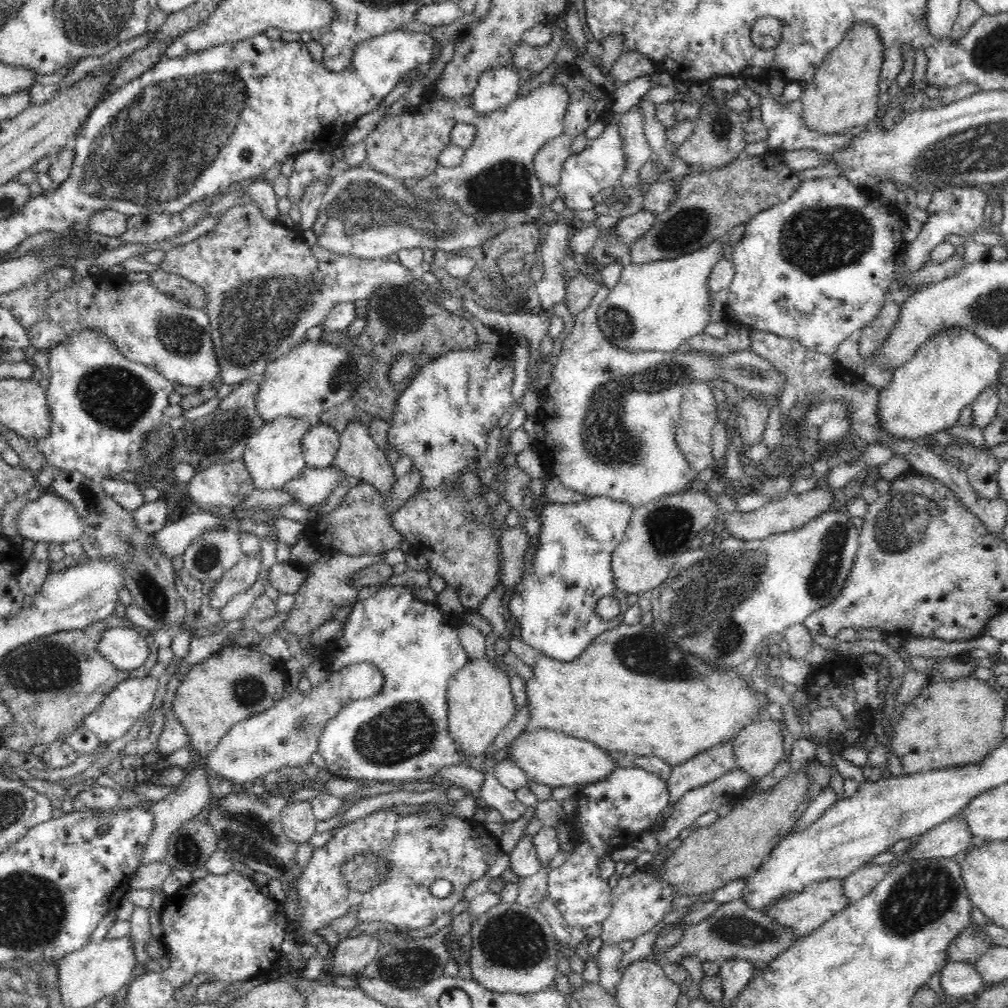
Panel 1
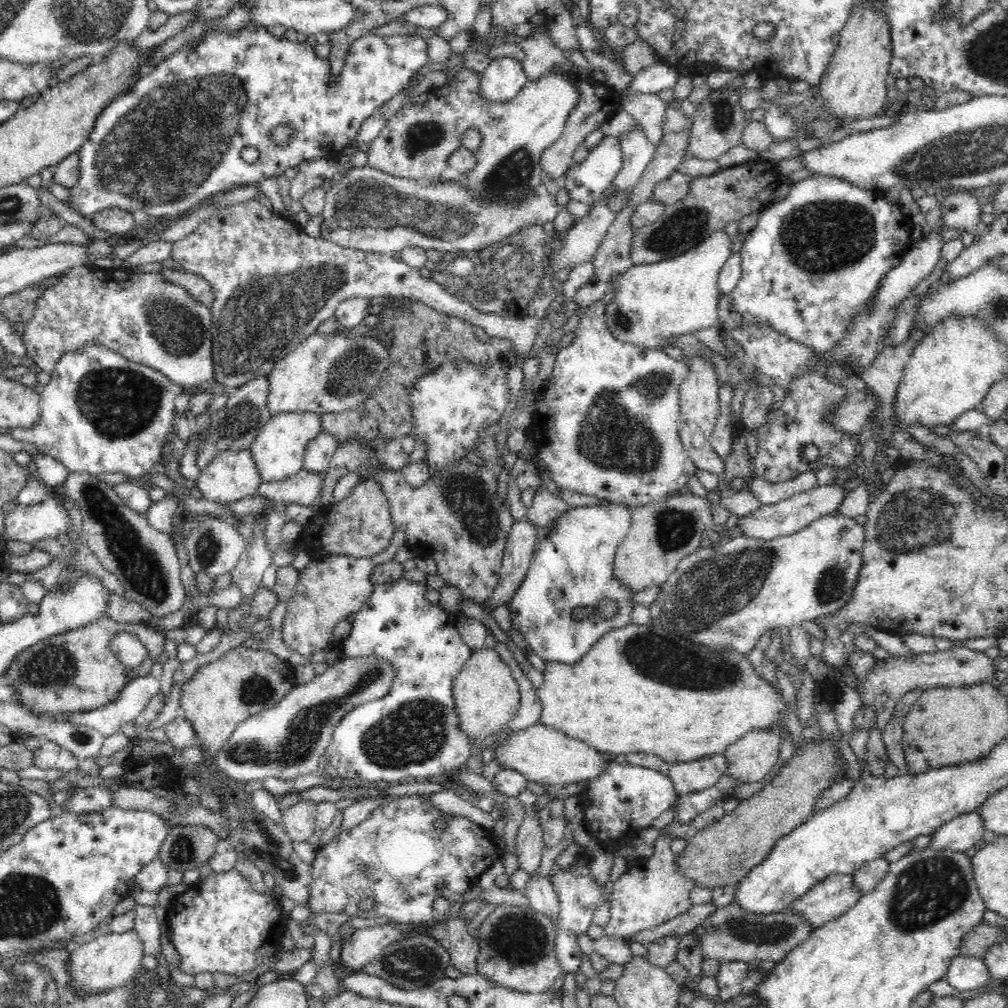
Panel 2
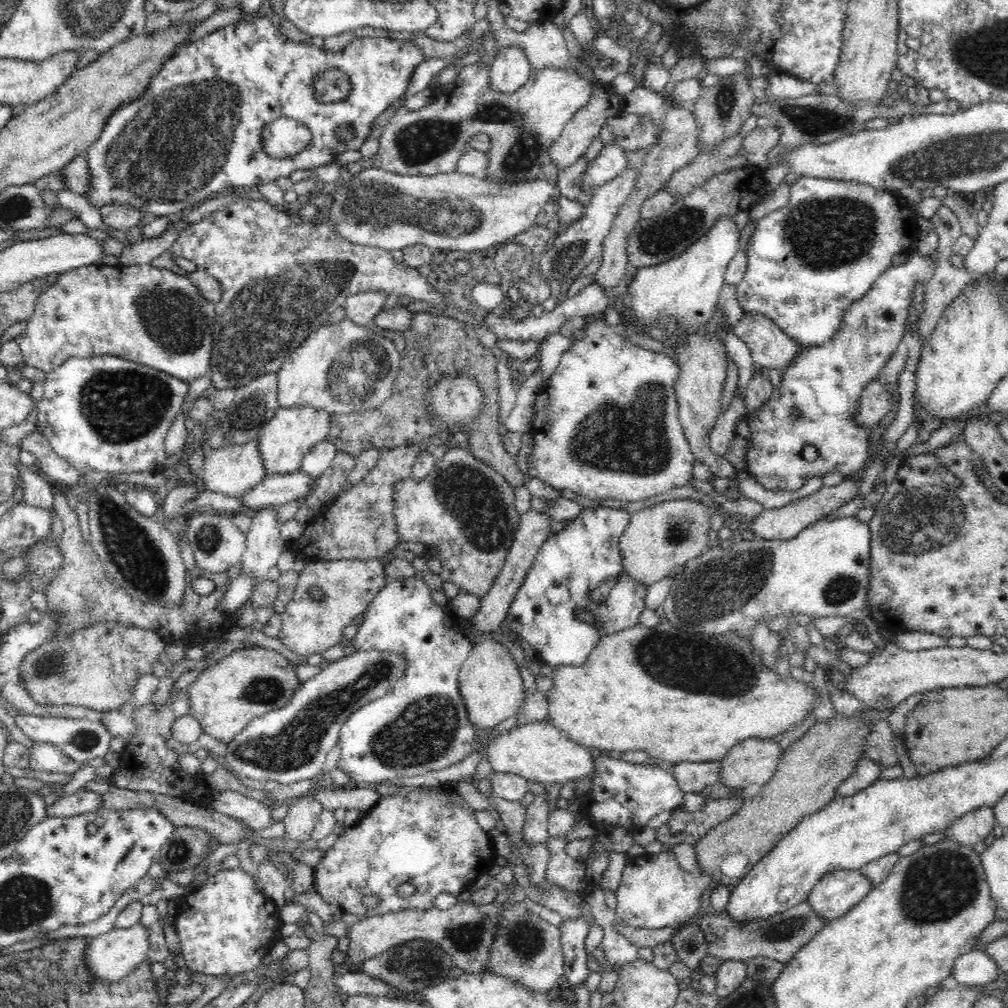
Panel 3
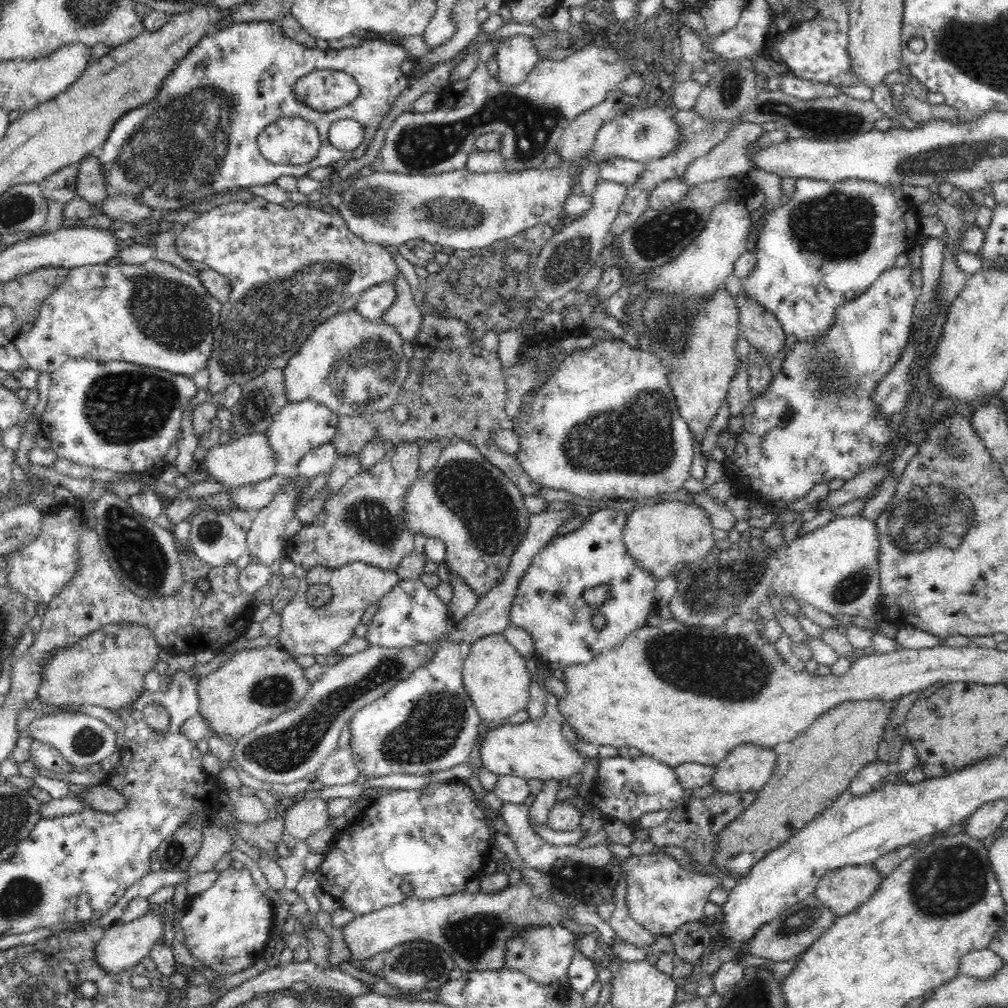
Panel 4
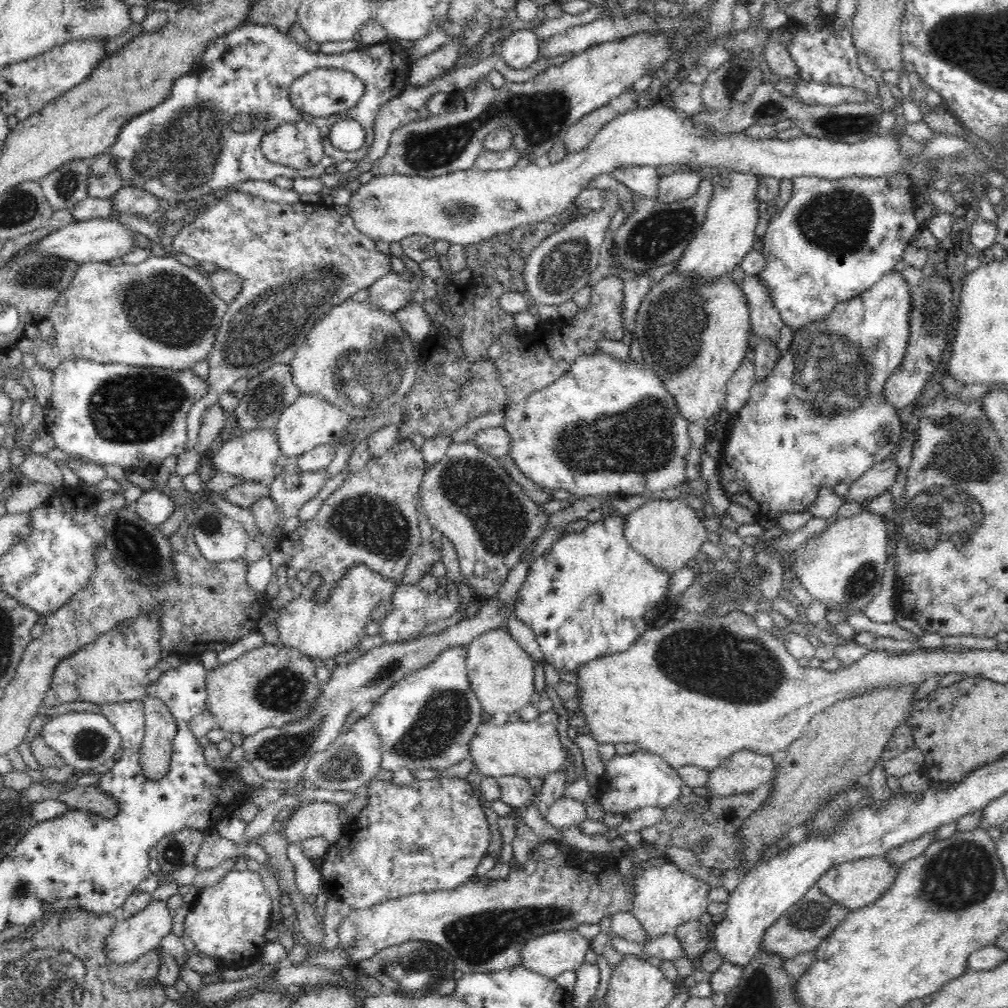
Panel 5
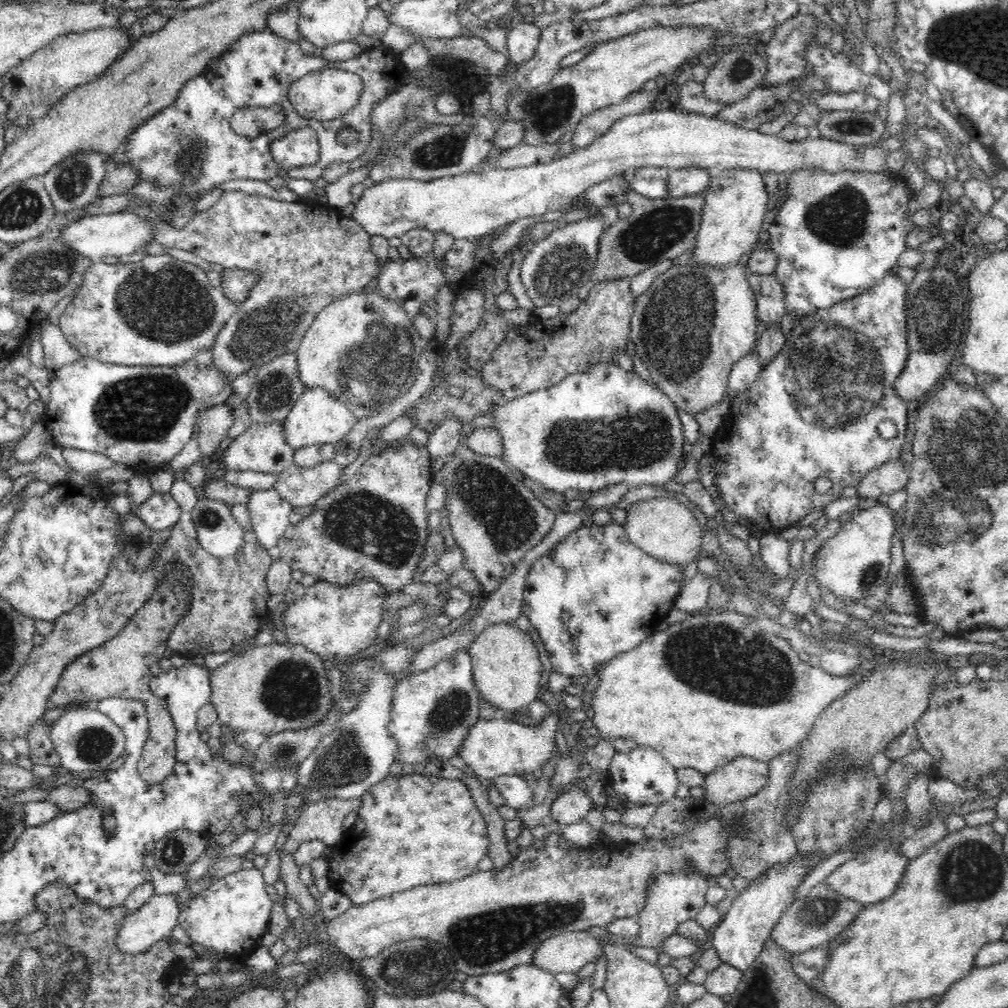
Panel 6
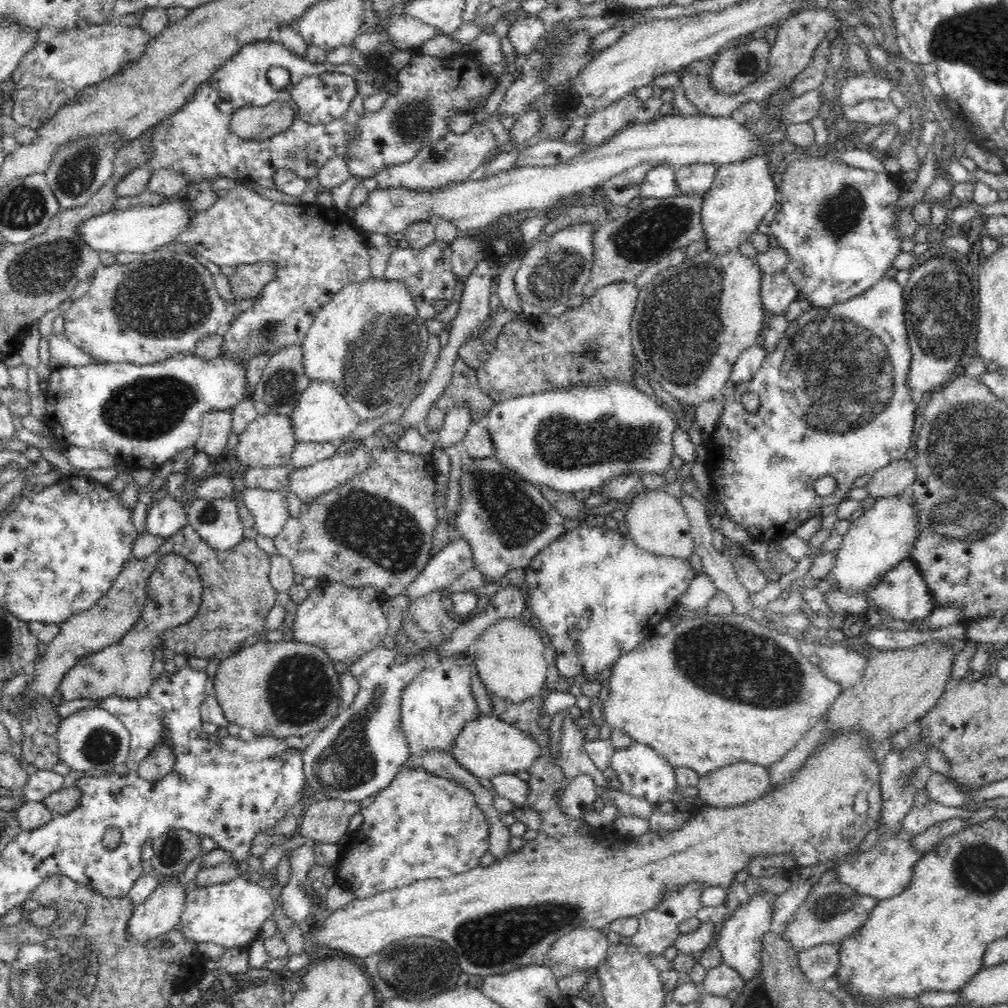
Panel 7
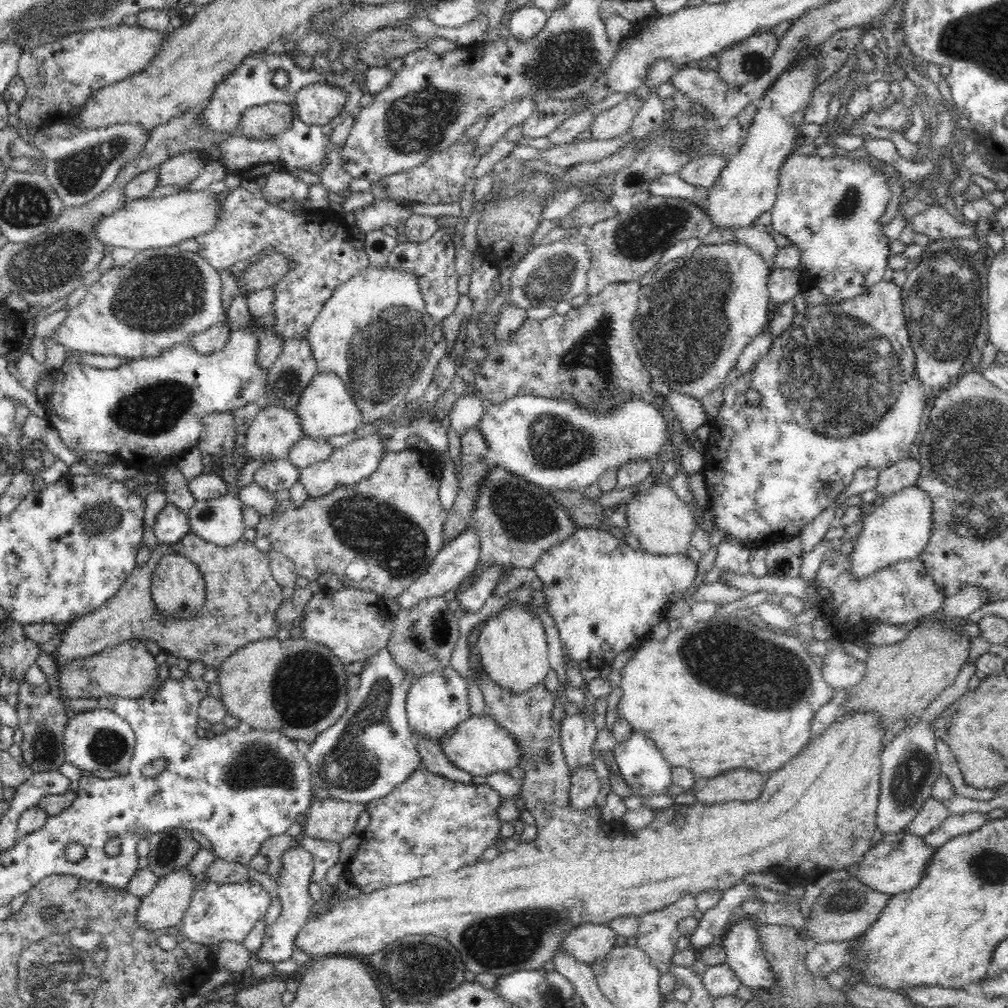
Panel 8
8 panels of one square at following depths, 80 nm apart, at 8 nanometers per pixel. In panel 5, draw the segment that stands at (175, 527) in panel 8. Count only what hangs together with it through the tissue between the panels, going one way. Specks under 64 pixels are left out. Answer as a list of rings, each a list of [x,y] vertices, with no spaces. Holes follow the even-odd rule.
[[[152,489],[144,491],[142,496],[133,502],[132,507],[146,522],[157,526],[166,522],[174,510],[174,505],[175,502],[168,495]]]

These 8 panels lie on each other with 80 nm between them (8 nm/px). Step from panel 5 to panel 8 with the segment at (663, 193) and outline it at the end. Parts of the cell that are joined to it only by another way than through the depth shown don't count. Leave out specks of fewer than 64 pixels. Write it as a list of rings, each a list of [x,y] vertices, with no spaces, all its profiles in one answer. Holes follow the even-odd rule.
[[[708,152],[688,162],[688,166],[684,166],[678,176],[692,186],[710,189],[718,182],[728,160],[730,156],[719,156]]]

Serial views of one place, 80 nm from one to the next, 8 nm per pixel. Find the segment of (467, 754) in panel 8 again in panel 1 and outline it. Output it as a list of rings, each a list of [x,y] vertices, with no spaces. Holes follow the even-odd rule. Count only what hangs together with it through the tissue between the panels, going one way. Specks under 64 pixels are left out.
[[[547,729],[524,733],[512,742],[508,753],[508,757],[512,757],[512,761],[516,761],[516,765],[528,775],[529,781],[549,786],[552,790],[606,781],[614,768],[618,767],[613,754],[593,742]]]

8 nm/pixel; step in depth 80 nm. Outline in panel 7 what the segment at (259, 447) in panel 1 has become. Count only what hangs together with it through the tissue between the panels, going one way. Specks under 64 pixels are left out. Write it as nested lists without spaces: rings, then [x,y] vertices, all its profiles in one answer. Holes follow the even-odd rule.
[[[312,380],[308,388],[300,395],[296,408],[289,414],[292,421],[296,443],[300,442],[320,442],[328,441],[337,443],[349,434],[352,434],[361,418],[347,404],[345,396],[333,384],[333,382],[324,382]]]

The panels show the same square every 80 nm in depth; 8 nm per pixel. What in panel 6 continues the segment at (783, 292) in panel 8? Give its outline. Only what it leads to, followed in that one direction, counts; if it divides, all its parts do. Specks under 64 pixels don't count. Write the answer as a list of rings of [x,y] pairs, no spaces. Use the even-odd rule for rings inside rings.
[[[750,273],[747,279],[756,297],[758,322],[761,324],[761,329],[780,326],[786,313],[785,296],[780,281],[771,274]]]

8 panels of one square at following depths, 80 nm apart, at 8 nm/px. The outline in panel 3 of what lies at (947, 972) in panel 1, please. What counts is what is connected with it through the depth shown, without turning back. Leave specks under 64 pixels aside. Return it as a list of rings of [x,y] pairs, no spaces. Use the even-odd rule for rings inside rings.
[[[972,950],[956,958],[952,976],[958,984],[965,986],[984,986],[1000,976],[996,962],[984,950]]]

